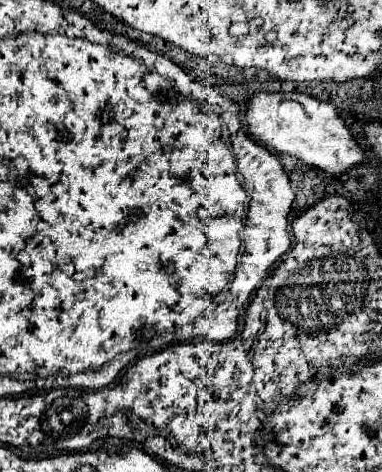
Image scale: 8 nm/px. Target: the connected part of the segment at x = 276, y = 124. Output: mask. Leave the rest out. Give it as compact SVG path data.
M257 92L247 100L245 124L249 134L277 152L291 154L305 164L341 174L365 160L365 152L353 140L335 106L303 92Z

